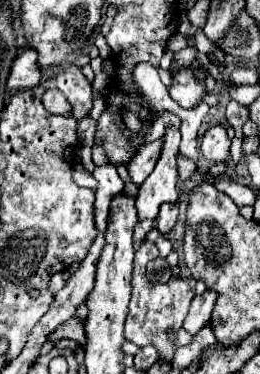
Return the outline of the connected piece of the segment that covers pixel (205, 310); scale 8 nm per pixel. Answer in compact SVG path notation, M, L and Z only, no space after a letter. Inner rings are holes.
M207 290L203 296L195 296L193 298L193 304L191 304L191 310L183 322L183 328L195 336L211 318L211 310L215 306L215 292Z

